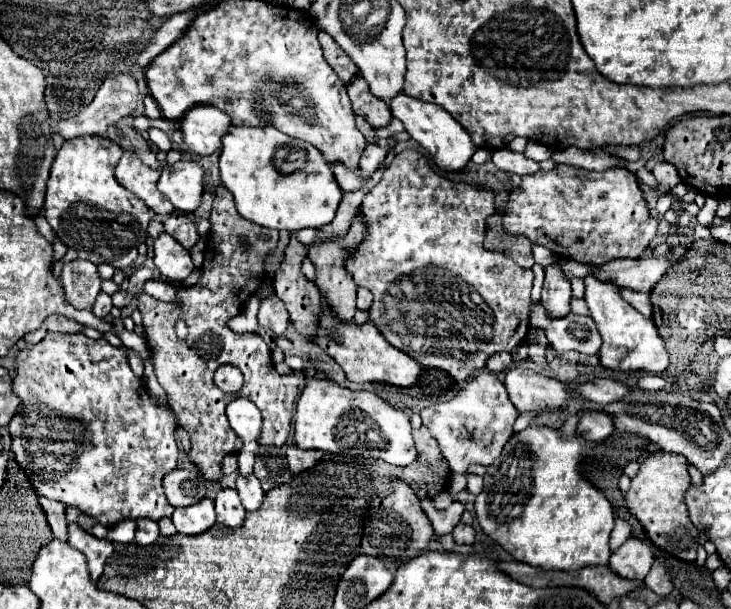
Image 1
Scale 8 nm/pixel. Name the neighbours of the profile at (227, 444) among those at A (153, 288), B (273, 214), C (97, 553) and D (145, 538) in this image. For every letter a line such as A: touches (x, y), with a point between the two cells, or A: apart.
A: touches (165, 301)
B: touches (245, 217)
C: apart
D: apart

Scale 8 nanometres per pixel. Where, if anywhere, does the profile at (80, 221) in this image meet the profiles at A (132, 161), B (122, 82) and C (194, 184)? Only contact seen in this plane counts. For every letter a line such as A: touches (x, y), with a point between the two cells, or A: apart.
A: touches (125, 187)
B: touches (85, 134)
C: apart

